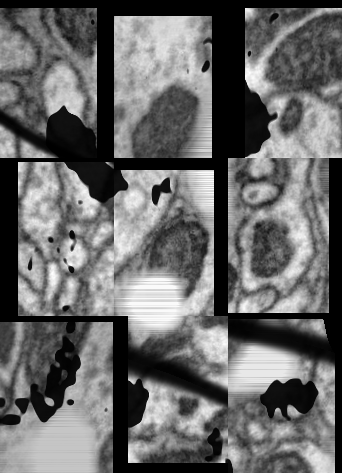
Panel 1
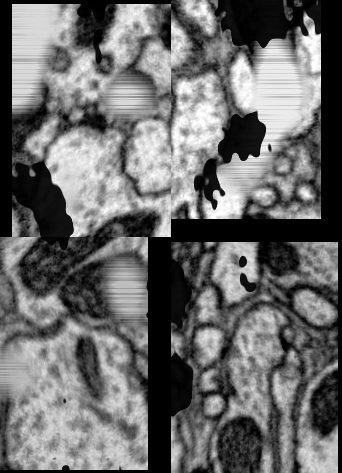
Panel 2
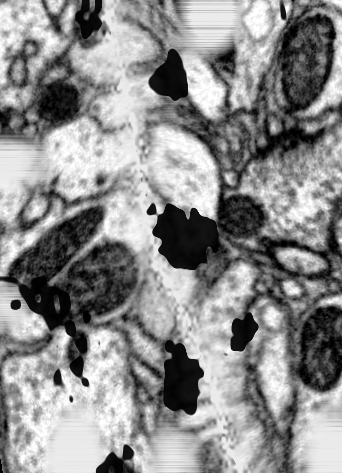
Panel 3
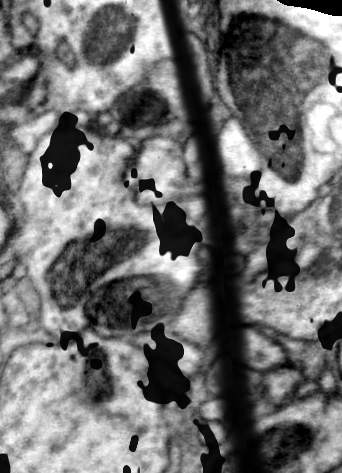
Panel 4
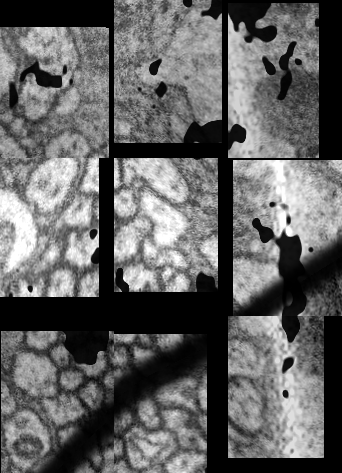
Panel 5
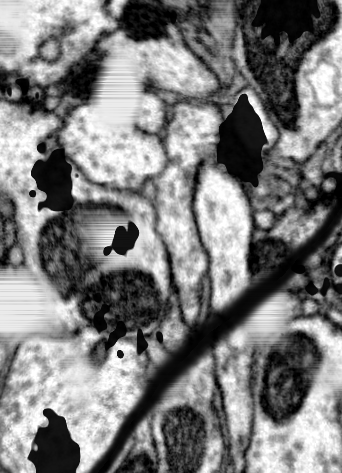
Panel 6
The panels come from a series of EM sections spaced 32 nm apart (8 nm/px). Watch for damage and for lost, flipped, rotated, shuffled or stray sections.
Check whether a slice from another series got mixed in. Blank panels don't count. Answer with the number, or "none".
5

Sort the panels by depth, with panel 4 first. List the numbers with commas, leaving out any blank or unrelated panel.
4, 2, 6, 3, 1

